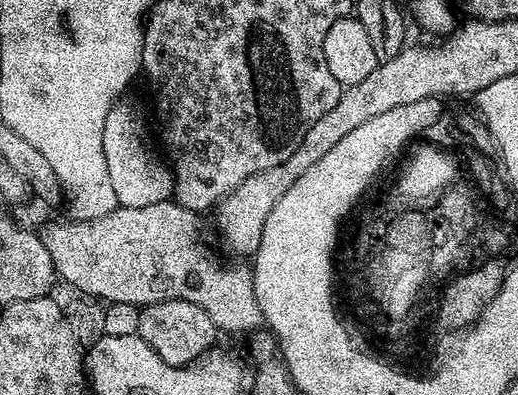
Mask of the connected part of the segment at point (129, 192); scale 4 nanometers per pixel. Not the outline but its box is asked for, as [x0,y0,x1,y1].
[102,104,174,208]

